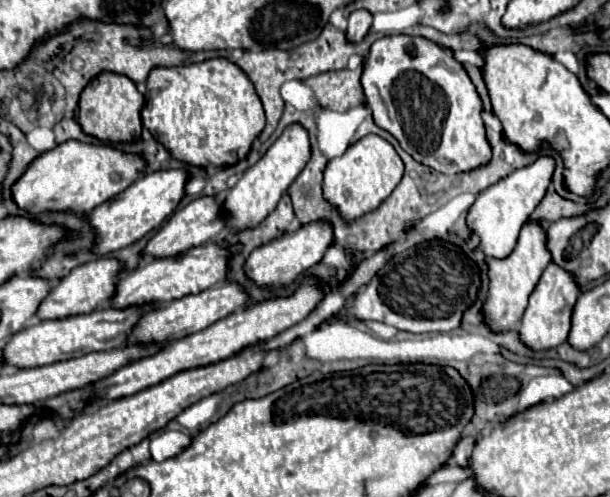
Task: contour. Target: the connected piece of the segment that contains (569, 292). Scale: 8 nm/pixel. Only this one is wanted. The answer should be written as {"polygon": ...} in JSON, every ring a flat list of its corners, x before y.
{"polygon":[[553,262,545,268,545,272,539,278,539,284,535,286,533,294,529,296,529,306,525,310,525,316,521,320,521,340,531,346,533,350,545,350,555,348,561,342,569,338,569,326,571,326,571,314,573,306,581,294,581,288,577,284,577,278,569,274,569,270,561,270,561,266,553,266]]}

